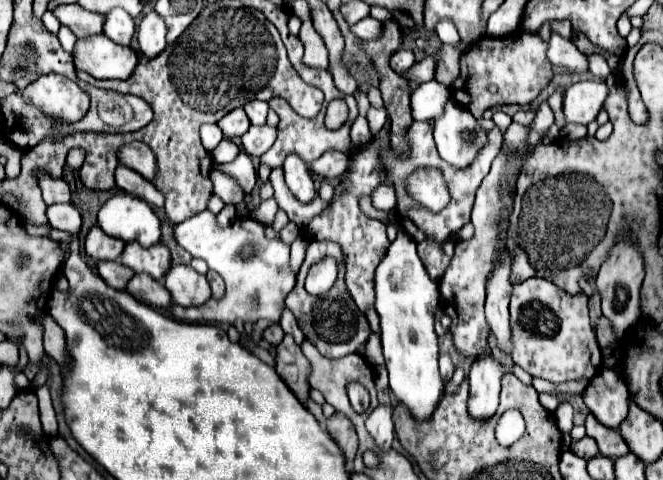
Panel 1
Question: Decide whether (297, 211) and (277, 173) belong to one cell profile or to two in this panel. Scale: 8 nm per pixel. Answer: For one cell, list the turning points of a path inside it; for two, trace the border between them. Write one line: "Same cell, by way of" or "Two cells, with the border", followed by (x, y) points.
Same cell, by way of (289, 203)

